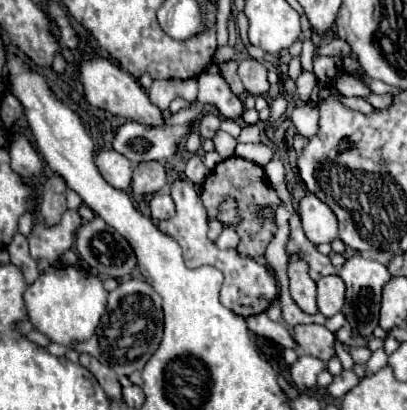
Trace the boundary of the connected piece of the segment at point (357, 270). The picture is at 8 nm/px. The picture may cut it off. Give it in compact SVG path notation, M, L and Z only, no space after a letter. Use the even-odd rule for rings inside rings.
M353 256L349 258L343 268L341 268L341 274L339 274L347 286L347 292L345 292L345 306L343 306L343 314L347 318L347 322L361 334L361 336L367 336L371 338L373 330L379 326L379 302L381 302L381 288L383 284L391 278L389 270L375 262L375 260L369 260L369 258L363 258L363 256Z

